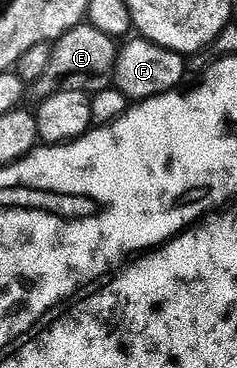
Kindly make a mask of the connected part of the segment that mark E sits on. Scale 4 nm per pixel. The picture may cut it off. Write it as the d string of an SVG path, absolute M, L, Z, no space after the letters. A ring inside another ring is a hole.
M85 22L71 28L61 40L55 41L52 61L42 79L43 95L52 96L61 91L61 88L95 94L113 87L118 57L116 44L113 37L102 34L102 30L98 30L93 24Z

